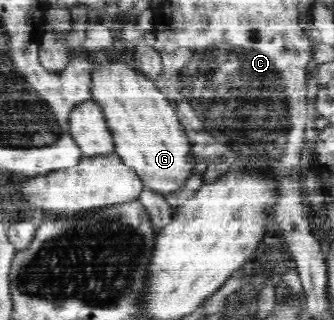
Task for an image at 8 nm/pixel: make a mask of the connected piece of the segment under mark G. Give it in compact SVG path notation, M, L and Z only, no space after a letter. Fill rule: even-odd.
M119 60L110 61L107 65L95 64L94 69L92 79L94 92L91 98L99 100L99 103L103 105L107 124L115 133L115 153L137 172L144 188L164 196L180 194L186 188L186 182L190 180L190 176L194 174L198 160L192 152L191 140L188 138L185 126L181 124L172 103L163 92L160 92L155 81L146 78L138 70L131 69L129 65Z

